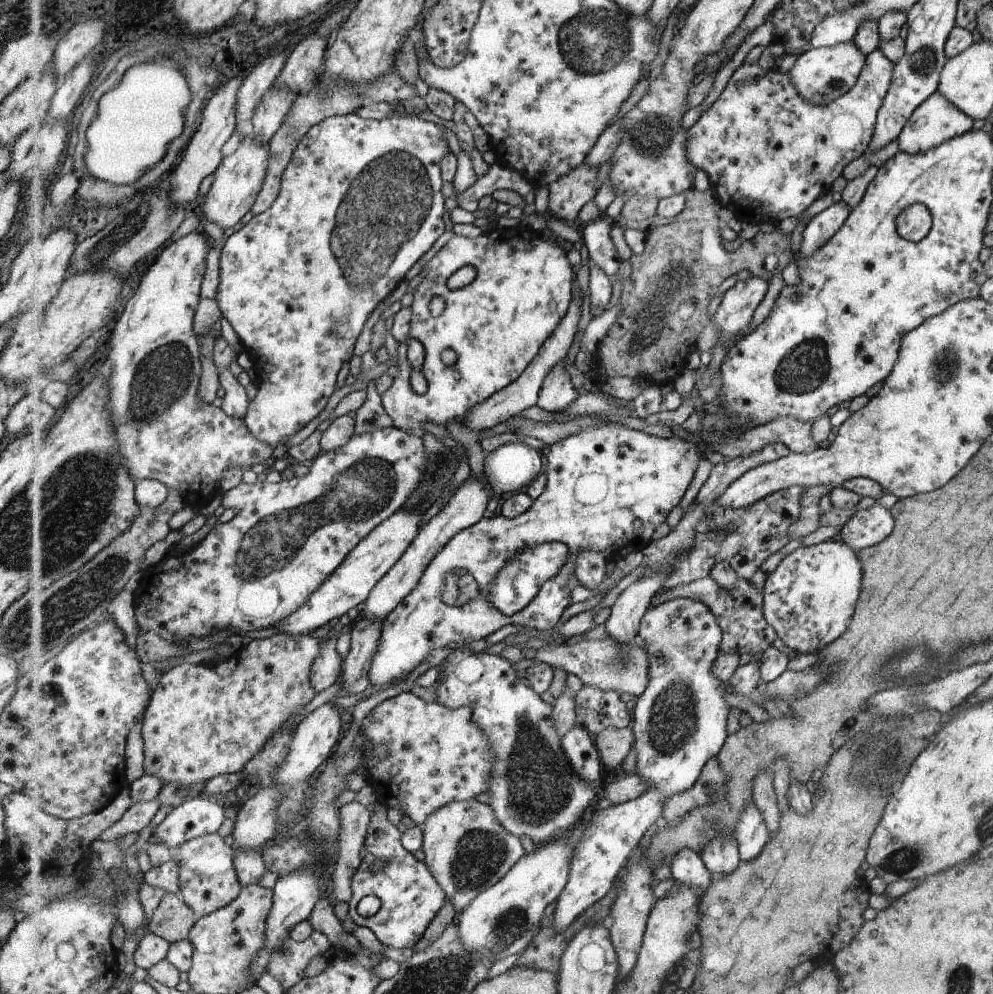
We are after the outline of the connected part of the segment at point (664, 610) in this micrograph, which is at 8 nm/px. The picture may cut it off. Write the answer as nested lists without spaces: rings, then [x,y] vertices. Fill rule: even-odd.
[[[685,597],[665,601],[661,606],[647,611],[639,635],[645,642],[650,660],[650,681],[645,692],[636,700],[632,730],[636,738],[636,772],[647,779],[652,787],[638,799],[605,809],[600,808],[591,820],[586,837],[578,846],[572,861],[570,880],[556,900],[551,921],[558,933],[566,931],[590,906],[609,894],[623,865],[639,846],[645,833],[651,826],[662,822],[666,800],[674,794],[690,789],[699,780],[703,767],[711,758],[718,756],[730,735],[728,716],[735,699],[731,696],[729,687],[724,690],[721,688],[722,680],[712,671],[722,645],[723,630],[710,606]]]

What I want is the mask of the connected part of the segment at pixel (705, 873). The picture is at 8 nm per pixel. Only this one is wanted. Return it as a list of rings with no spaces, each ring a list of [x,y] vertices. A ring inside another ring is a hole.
[[[682,848],[671,864],[672,876],[678,882],[693,885],[703,896],[710,887],[714,874],[707,868],[702,853],[694,848]]]

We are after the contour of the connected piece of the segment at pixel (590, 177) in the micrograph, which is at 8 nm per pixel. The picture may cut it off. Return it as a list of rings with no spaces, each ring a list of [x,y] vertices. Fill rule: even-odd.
[[[581,163],[549,186],[549,215],[567,223],[577,222],[581,208],[597,196],[599,169]]]

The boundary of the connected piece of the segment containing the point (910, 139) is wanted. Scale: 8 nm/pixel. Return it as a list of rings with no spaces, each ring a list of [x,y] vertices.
[[[935,91],[930,94],[913,113],[903,126],[902,132],[896,138],[898,140],[898,150],[909,154],[922,153],[940,145],[950,138],[959,136],[971,129],[973,119],[956,106],[953,106],[942,94]]]

